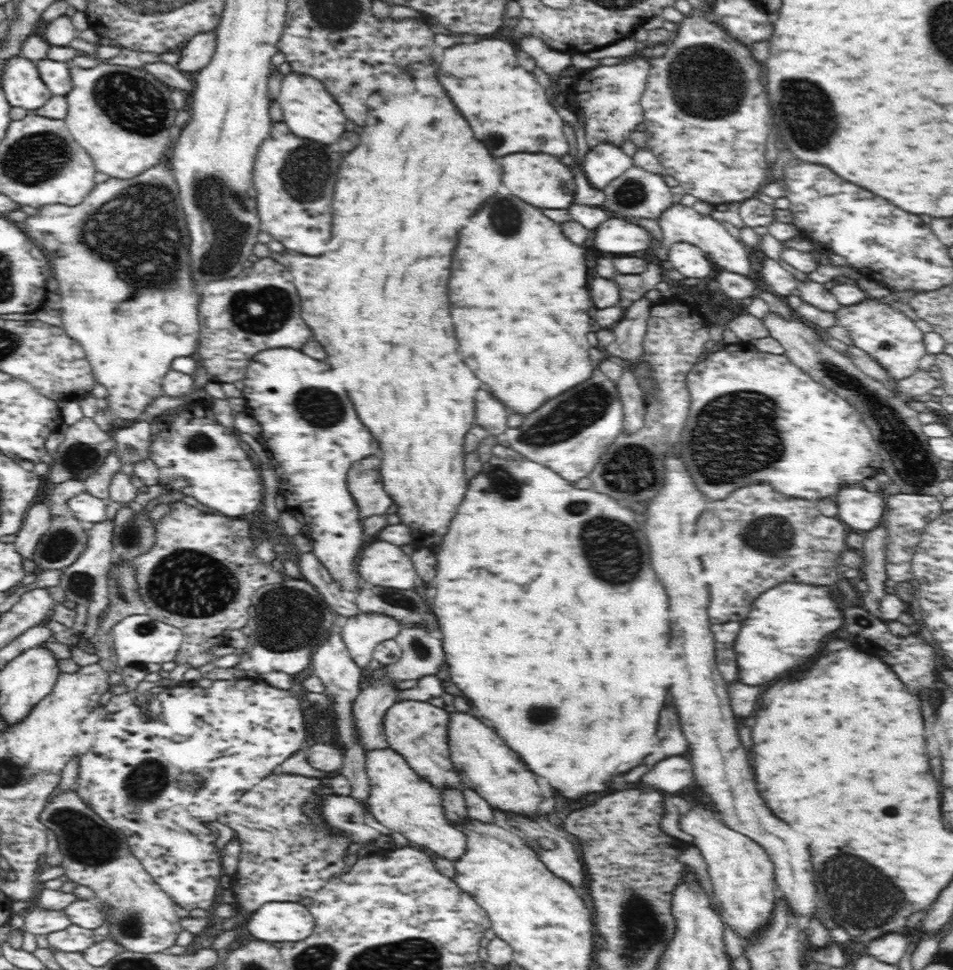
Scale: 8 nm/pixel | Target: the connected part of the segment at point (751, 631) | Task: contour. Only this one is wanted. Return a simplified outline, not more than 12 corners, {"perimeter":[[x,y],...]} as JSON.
{"perimeter":[[778,584],[734,641],[740,681],[762,686],[814,660],[842,628],[840,594]]}

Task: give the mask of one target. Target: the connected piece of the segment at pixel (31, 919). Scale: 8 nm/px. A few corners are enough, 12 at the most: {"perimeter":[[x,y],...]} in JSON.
{"perimeter":[[32,907],[24,930],[41,941],[70,923],[63,911]]}

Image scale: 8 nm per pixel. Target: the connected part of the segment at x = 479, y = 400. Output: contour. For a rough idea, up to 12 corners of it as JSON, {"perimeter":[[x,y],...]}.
{"perimeter":[[486,390],[476,394],[474,426],[502,438],[506,408]]}

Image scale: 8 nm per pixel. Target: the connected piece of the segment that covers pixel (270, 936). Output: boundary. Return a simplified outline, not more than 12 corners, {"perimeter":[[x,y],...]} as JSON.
{"perimeter":[[266,903],[248,931],[264,942],[310,936],[315,918],[306,905]]}

